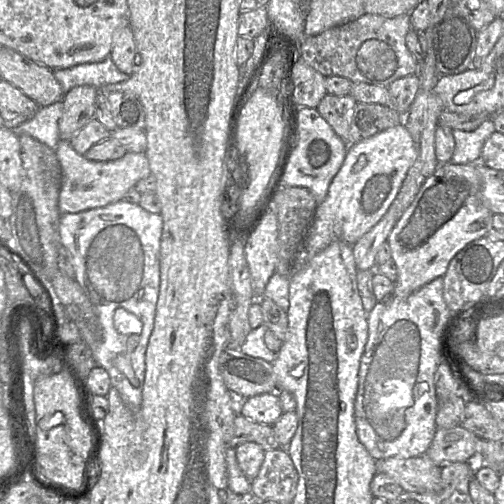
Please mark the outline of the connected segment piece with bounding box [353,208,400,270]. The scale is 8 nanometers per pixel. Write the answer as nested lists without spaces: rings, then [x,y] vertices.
[[[390,208],[381,220],[353,245],[353,256],[358,270],[374,270],[376,255],[387,241],[390,232],[400,218],[390,213]]]

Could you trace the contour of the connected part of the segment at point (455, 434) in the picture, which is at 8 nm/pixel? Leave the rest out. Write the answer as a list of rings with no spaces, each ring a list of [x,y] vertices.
[[[457,426],[450,429],[437,429],[426,452],[435,464],[443,467],[455,462],[468,462],[476,453],[475,434]]]

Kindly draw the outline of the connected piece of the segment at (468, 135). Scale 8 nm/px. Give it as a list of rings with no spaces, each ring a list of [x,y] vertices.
[[[492,118],[485,120],[472,131],[452,130],[455,150],[450,162],[453,164],[480,163],[483,145],[495,131]]]

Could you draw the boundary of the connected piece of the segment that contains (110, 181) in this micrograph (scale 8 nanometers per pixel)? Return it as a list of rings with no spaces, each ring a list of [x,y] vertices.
[[[60,141],[55,152],[62,172],[59,193],[61,214],[84,212],[121,201],[138,181],[151,174],[145,153],[128,152],[114,161],[92,161],[78,154],[70,141]]]

